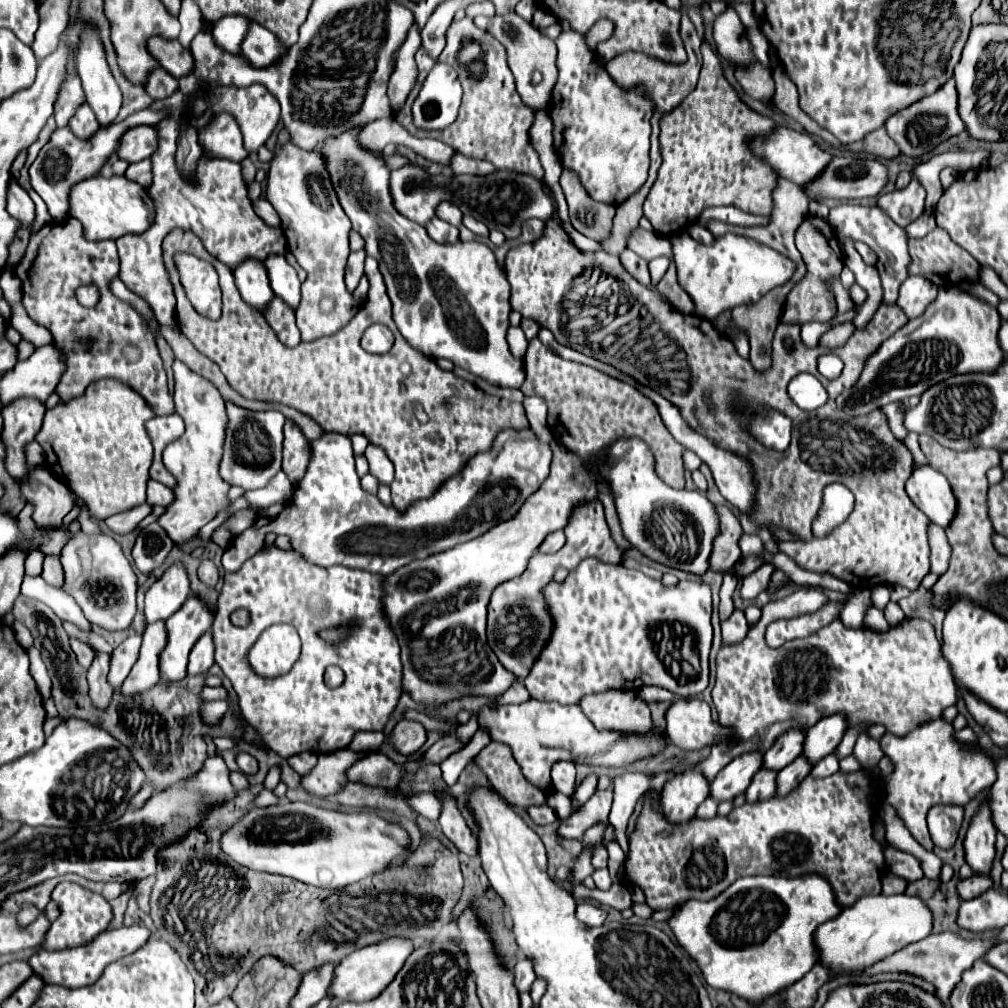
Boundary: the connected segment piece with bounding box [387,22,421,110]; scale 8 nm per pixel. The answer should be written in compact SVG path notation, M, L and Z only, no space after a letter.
M413 22L411 32L407 32L407 40L403 42L403 46L397 52L397 66L395 72L389 78L387 84L387 94L389 94L389 102L393 110L399 110L399 106L405 102L407 92L411 92L415 78L417 78L417 66L415 66L415 52L421 46L421 38L419 38L419 26L417 22Z

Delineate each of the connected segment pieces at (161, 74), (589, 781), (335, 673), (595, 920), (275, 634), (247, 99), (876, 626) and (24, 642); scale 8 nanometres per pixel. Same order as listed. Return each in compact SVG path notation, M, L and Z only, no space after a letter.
M157 68L157 70L153 70L153 72L149 74L145 92L147 92L153 100L165 100L165 98L169 98L177 88L179 88L177 78L173 78L171 74L167 74L163 68Z
M590 775L582 781L571 799L574 809L577 809L578 805L583 805L594 794L597 783L598 778L595 775Z
M330 666L326 670L324 678L330 688L336 688L344 681L344 673L339 667Z
M579 903L575 915L587 926L601 926L607 918L607 912L591 903Z
M275 624L267 628L247 652L247 662L257 676L277 678L291 670L299 654L301 642L293 626Z
M253 84L247 88L221 86L221 88L213 88L209 94L211 94L213 112L229 112L235 118L235 122L239 124L247 152L255 152L259 146L263 146L265 140L275 130L275 126L279 124L279 114L281 114L279 102L263 84Z
M869 608L867 616L865 616L865 626L867 626L867 628L871 628L871 630L877 630L877 632L889 630L889 624L887 624L887 620L885 620L883 612L881 612L881 610L877 610L877 608Z
M14 622L12 628L15 632L15 637L17 641L21 644L21 646L27 649L33 644L32 634L24 624Z

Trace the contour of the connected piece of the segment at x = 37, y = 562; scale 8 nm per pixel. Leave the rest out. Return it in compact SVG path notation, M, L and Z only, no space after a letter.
M31 552L25 560L25 576L39 576L41 574L41 566L43 566L43 554L39 552Z

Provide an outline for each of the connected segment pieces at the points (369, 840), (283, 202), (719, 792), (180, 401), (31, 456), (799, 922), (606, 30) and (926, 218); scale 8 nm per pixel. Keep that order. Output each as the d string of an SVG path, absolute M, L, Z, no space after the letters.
M281 802L269 808L255 808L241 822L237 822L229 832L221 836L221 848L235 862L269 874L281 874L295 878L299 882L319 886L319 888L343 888L347 884L359 882L363 878L383 874L385 870L405 866L411 850L411 836L405 828L389 822L373 812L341 812L325 810L305 802Z
M281 130L267 176L267 198L281 218L281 230L285 232L289 252L307 272L307 280L301 286L303 300L297 310L297 328L307 342L339 332L357 314L359 304L347 294L343 280L349 256L351 222L339 206L323 156L315 150L297 148L287 136L289 134Z
M743 754L735 758L727 768L723 768L711 782L711 796L719 802L733 800L747 790L751 778L761 770L763 754Z
M181 360L173 362L175 368L175 410L185 420L185 434L163 450L165 468L177 478L175 502L159 518L159 526L175 544L187 542L197 534L215 514L229 506L229 484L219 476L219 462L223 456L223 438L227 434L227 410L219 390L203 376L189 370Z
M32 441L26 447L26 460L29 466L36 466L45 460L44 452L41 446Z
M805 874L799 878L745 876L713 900L687 900L679 912L675 912L675 918L669 920L669 926L677 942L699 964L711 986L729 990L747 1002L757 1004L803 978L819 962L819 950L813 942L813 934L817 926L835 918L841 910L843 908L839 906L831 884L821 874Z
M601 19L597 21L590 31L584 35L589 49L595 52L597 45L600 42L609 39L613 33L613 30L614 25L608 19Z
M925 210L925 214L921 214L921 218L915 220L911 226L907 226L905 230L907 230L909 238L923 238L923 236L929 234L935 226L937 226L937 224L935 224L935 216Z

